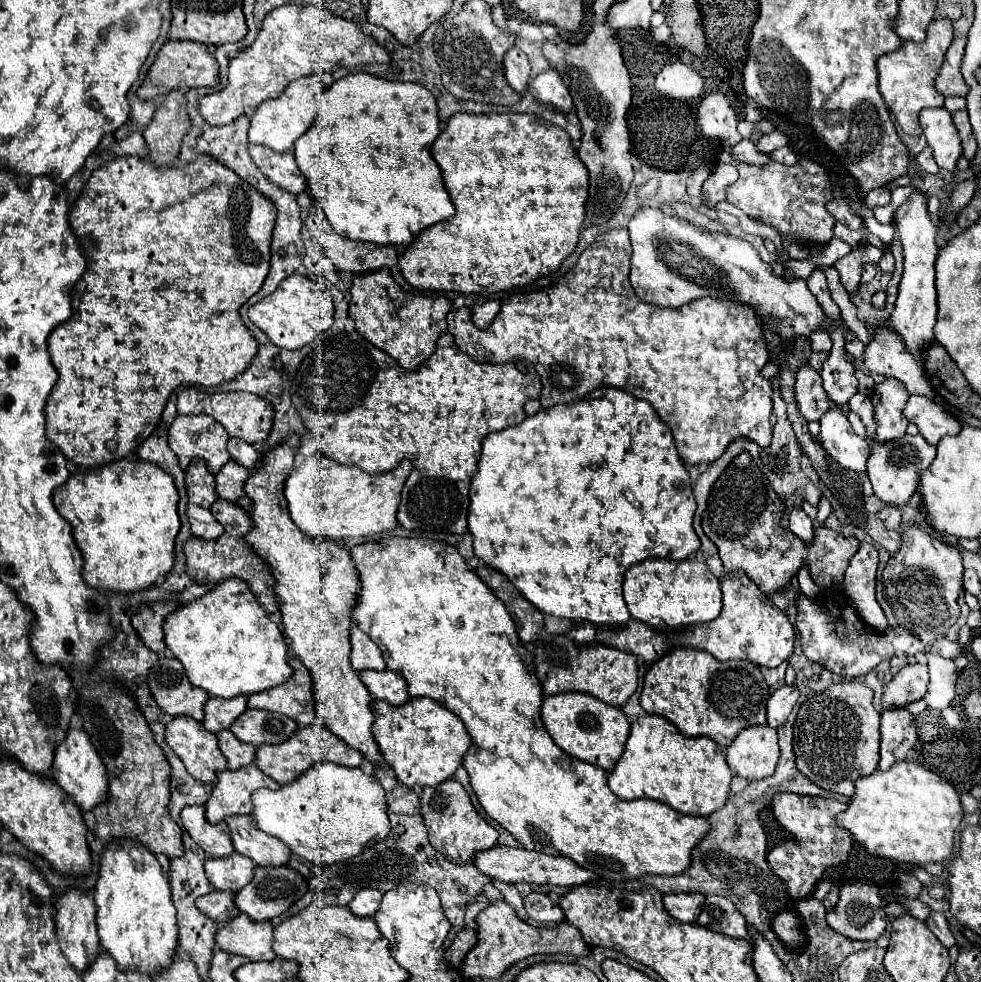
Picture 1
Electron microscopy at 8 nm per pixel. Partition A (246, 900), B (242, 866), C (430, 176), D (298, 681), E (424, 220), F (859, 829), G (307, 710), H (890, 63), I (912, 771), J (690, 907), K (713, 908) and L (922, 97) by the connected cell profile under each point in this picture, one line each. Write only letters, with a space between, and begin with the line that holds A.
A
B
C E
D G
F I
H L
J
K

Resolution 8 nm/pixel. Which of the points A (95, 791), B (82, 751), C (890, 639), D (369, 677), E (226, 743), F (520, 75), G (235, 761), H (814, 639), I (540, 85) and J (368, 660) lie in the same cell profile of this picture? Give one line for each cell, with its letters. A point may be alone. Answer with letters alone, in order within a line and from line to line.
A B
C H
D
E G
F
I
J

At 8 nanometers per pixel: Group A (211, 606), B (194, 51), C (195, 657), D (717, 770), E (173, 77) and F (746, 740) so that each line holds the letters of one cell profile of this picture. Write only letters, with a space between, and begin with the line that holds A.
A C
B E
D
F

